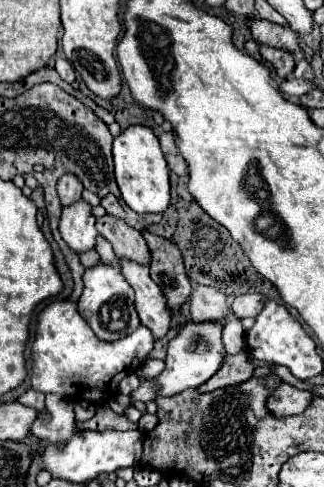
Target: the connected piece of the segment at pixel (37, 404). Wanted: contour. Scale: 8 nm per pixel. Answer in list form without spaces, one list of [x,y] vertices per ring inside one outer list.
[[[30,389],[30,391],[26,391],[24,395],[20,395],[20,397],[18,397],[18,403],[26,405],[26,407],[32,407],[32,409],[36,409],[36,411],[46,411],[44,397],[46,397],[44,393]]]

